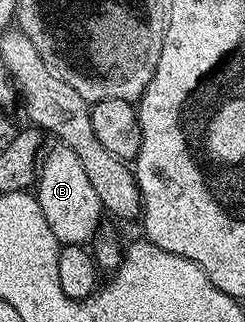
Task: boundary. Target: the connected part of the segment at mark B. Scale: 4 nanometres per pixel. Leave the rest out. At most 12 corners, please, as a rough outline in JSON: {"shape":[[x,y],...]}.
{"shape":[[72,148],[45,151],[36,197],[62,246],[89,243],[100,196]]}

